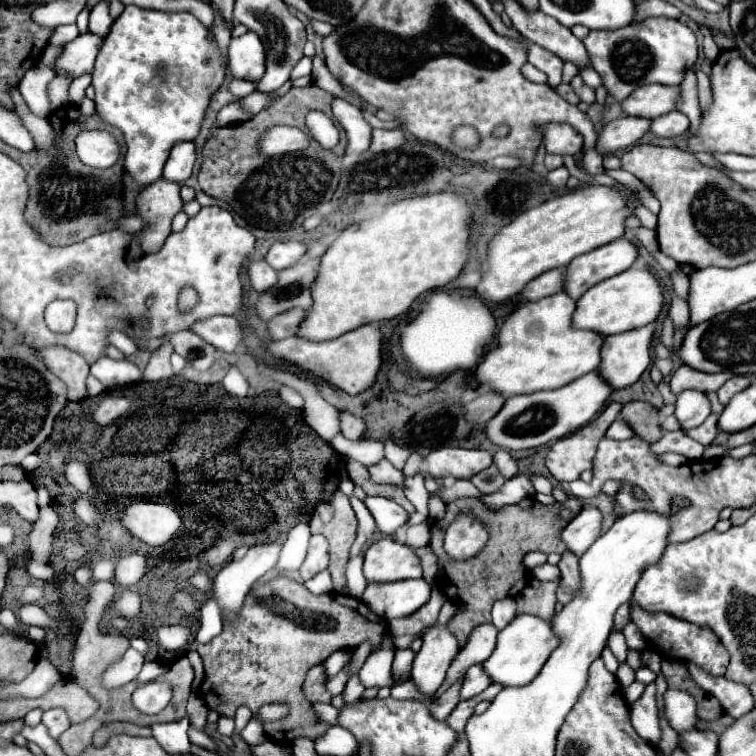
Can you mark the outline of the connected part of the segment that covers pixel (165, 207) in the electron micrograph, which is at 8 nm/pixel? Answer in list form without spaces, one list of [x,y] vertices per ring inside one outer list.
[[[157,179],[139,195],[137,213],[149,221],[147,229],[135,233],[141,239],[143,253],[157,251],[171,231],[171,221],[183,207],[179,187],[181,185]]]

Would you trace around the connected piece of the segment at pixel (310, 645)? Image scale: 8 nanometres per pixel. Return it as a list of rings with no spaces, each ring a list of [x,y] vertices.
[[[277,577],[269,581],[267,585],[253,589],[239,615],[233,621],[223,621],[223,631],[211,639],[205,645],[195,645],[197,653],[201,655],[205,663],[205,681],[199,687],[199,695],[205,699],[207,707],[215,711],[221,717],[233,717],[239,705],[247,705],[253,713],[265,703],[271,703],[271,699],[283,699],[291,707],[291,715],[287,719],[281,719],[277,723],[267,723],[265,733],[269,739],[279,741],[283,745],[291,745],[295,737],[309,737],[317,739],[325,735],[325,731],[331,727],[327,721],[319,719],[313,705],[303,695],[303,681],[307,671],[315,663],[323,663],[327,655],[341,649],[355,649],[363,641],[369,641],[373,645],[373,651],[379,647],[385,631],[385,621],[379,615],[363,613],[367,609],[361,609],[363,605],[347,595],[339,593],[325,593],[325,595],[313,595],[309,593],[301,583],[289,579],[289,577]]]

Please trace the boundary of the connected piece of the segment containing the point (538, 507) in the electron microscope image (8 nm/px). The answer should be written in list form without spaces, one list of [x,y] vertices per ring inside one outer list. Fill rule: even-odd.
[[[467,497],[467,501],[457,499],[457,501],[453,501],[453,505],[447,505],[447,515],[441,521],[435,521],[431,525],[429,547],[433,549],[433,553],[439,559],[439,573],[435,577],[437,587],[445,593],[445,597],[451,597],[451,601],[459,599],[463,605],[467,605],[465,613],[455,615],[447,623],[461,645],[467,643],[473,627],[491,623],[491,607],[497,599],[517,597],[521,593],[521,589],[525,585],[517,585],[517,583],[527,577],[523,557],[529,551],[543,551],[543,553],[563,553],[565,551],[565,545],[559,535],[565,529],[565,525],[569,521],[573,521],[573,517],[579,515],[581,509],[583,509],[583,503],[577,497],[571,497],[571,503],[553,503],[553,505],[543,505],[535,497],[525,497],[523,501],[501,507],[501,509],[487,509],[481,499],[471,499],[471,497]],[[465,507],[469,511],[473,511],[473,515],[479,517],[489,527],[491,537],[487,541],[485,549],[477,557],[467,559],[467,561],[453,561],[443,551],[443,535],[445,535],[447,525]]]

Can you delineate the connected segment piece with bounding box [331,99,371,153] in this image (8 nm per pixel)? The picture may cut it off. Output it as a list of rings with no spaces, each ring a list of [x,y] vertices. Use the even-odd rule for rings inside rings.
[[[333,99],[333,115],[347,133],[347,153],[363,153],[371,143],[371,127],[361,111],[343,99]]]

